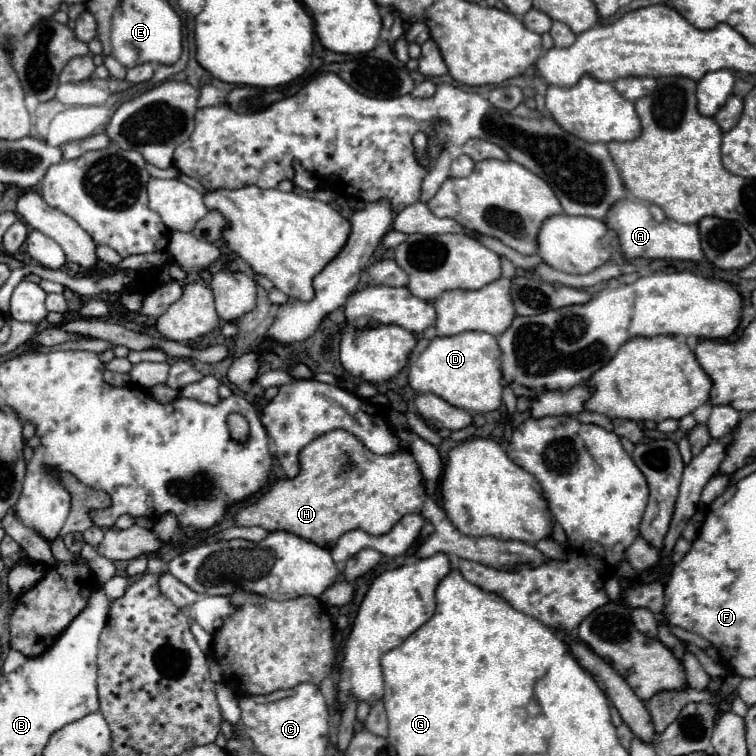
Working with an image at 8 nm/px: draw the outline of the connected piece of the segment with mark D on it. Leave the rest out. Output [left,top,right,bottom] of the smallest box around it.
[408,332,502,412]

